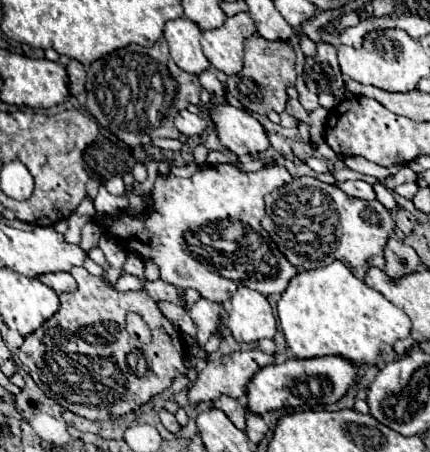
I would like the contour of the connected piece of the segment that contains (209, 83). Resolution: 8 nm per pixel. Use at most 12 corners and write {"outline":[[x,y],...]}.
{"outline":[[211,70],[199,76],[207,92],[225,96],[225,86]]}

